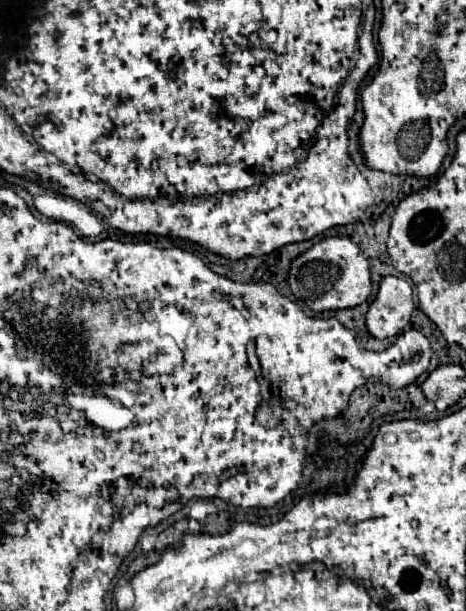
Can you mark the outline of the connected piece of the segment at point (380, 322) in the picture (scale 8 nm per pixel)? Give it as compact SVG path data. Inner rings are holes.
M384 276L378 296L366 312L366 328L374 338L392 338L410 322L412 310L410 284L398 276Z

